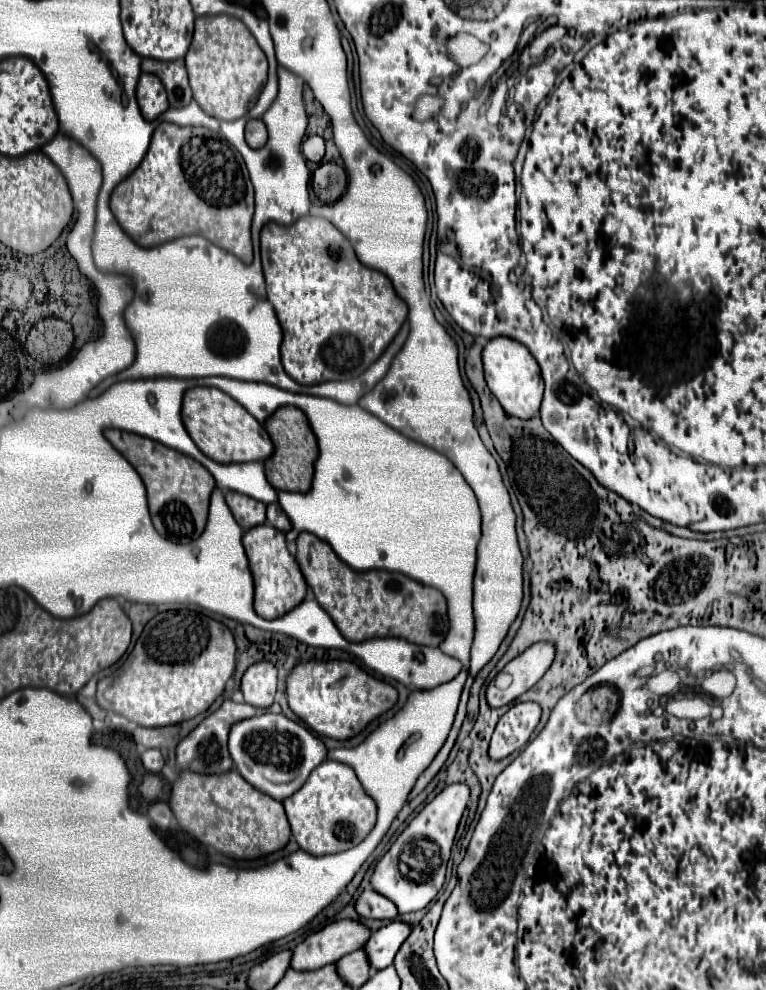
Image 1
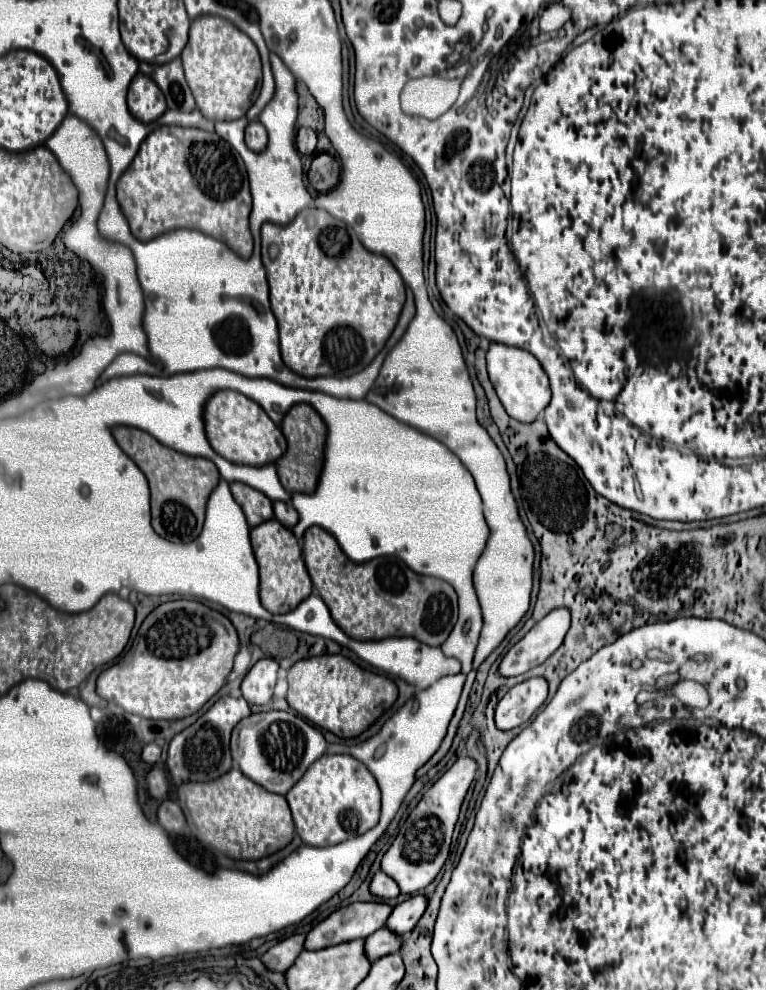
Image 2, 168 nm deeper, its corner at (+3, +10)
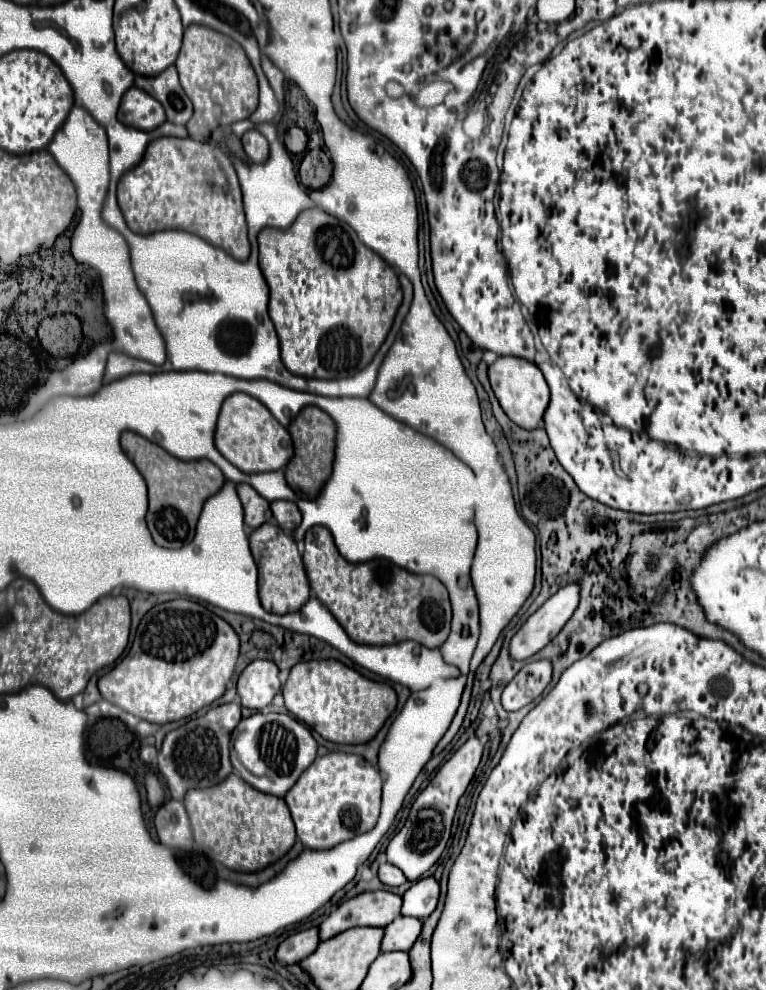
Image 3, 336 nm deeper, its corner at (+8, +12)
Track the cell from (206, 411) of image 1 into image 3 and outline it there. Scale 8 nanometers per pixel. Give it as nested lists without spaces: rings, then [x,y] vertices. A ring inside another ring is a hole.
[[[234,393],[224,401],[216,425],[216,447],[232,465],[244,473],[284,469],[294,455],[294,445],[288,429],[282,427],[258,399],[246,393]]]

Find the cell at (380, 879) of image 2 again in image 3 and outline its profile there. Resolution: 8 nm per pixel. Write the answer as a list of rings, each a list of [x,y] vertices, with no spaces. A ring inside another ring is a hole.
[[[382,863],[382,865],[380,865],[378,877],[380,877],[382,883],[386,883],[386,885],[390,885],[390,887],[398,887],[398,885],[406,883],[404,873],[402,873],[398,867],[390,865],[390,863]]]

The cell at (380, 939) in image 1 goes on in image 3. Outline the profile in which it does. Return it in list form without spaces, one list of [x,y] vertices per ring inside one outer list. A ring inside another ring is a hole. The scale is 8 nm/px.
[[[434,877],[420,879],[404,893],[402,915],[426,919],[436,909],[438,899],[440,899],[440,885],[436,883],[436,879]]]

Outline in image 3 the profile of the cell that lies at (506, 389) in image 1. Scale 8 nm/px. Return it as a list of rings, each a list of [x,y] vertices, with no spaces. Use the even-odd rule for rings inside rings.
[[[498,357],[488,369],[488,377],[490,377],[494,395],[502,405],[504,413],[510,417],[510,421],[514,421],[518,427],[524,427],[524,429],[540,427],[544,411],[550,401],[550,391],[542,371],[534,363],[528,363],[526,359],[516,359],[516,357]]]

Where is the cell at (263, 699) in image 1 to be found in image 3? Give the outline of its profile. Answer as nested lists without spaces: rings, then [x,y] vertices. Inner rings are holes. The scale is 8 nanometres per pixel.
[[[266,659],[252,661],[238,679],[238,695],[248,709],[266,709],[278,691],[278,667]]]

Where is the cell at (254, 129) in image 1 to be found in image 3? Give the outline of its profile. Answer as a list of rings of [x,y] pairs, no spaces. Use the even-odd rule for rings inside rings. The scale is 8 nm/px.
[[[256,129],[242,135],[242,145],[252,163],[264,163],[268,159],[268,141]]]

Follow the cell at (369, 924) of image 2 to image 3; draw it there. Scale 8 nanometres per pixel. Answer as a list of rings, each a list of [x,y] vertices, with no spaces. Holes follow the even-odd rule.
[[[392,891],[360,893],[336,911],[332,911],[320,925],[320,939],[330,939],[350,927],[386,927],[402,909],[402,897]]]

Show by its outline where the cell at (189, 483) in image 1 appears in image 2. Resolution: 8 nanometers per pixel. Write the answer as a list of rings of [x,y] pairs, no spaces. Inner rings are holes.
[[[117,425],[113,427],[113,437],[117,445],[137,463],[137,467],[145,473],[149,487],[151,487],[151,515],[153,515],[153,529],[173,543],[189,543],[197,539],[205,519],[205,505],[219,481],[219,471],[213,461],[205,457],[191,457],[161,445],[149,433]]]

